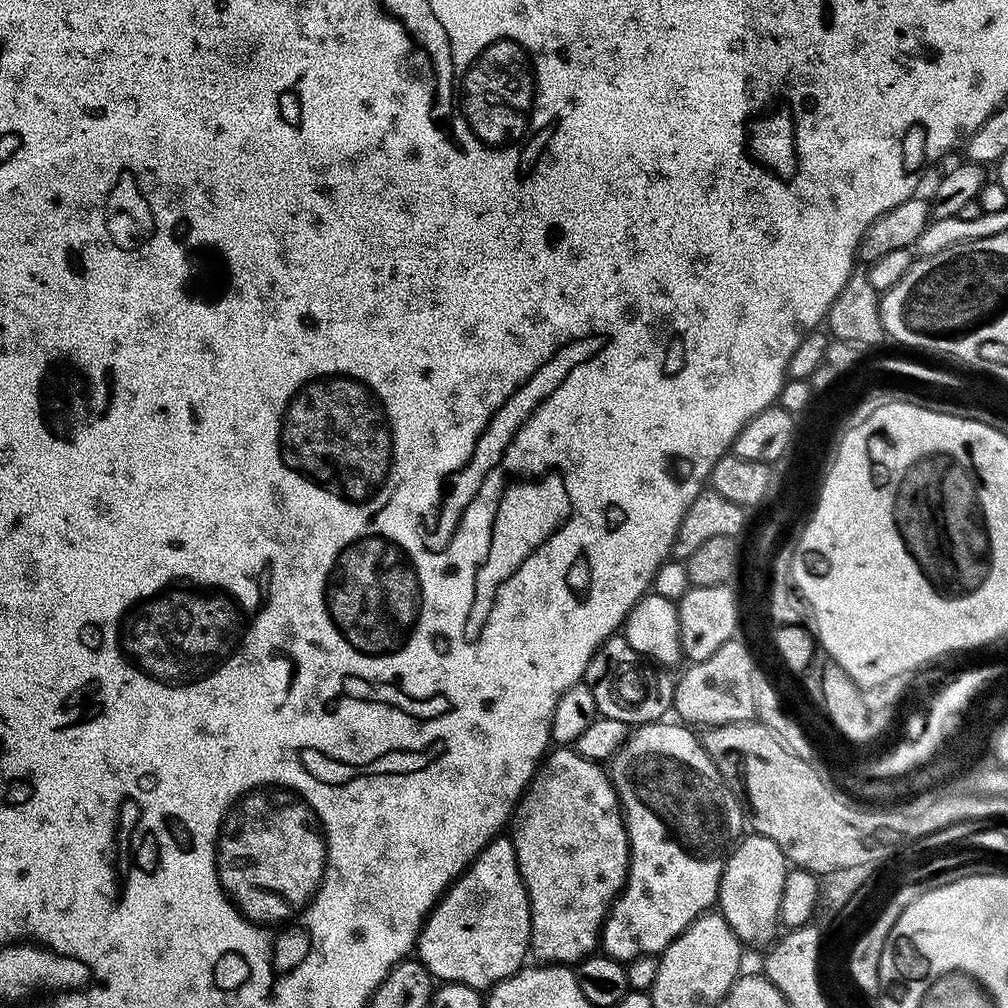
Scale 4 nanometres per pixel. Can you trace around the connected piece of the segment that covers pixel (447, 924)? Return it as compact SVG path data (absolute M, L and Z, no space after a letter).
M497 838L476 855L475 860L465 868L464 875L452 881L452 887L429 912L418 937L418 959L437 981L490 990L525 967L527 960L524 959L529 959L531 939L532 915L528 891L522 882L514 846L511 839Z

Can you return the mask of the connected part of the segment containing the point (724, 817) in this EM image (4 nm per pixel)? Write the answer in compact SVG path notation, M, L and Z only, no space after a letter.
M657 722L639 725L629 735L628 741L612 755L610 761L612 785L616 788L616 797L620 799L620 811L624 814L624 825L628 831L628 880L624 883L624 888L620 891L616 901L613 902L612 907L609 908L607 916L604 917L599 947L602 949L603 955L613 956L621 962L640 960L643 956L660 956L698 917L705 915L711 909L708 908L711 904L713 907L717 903L720 895L720 879L724 873L724 864L728 861L728 853L741 839L742 833L745 831L743 828L746 828L746 817L744 809L740 806L740 799L728 788L728 783L724 781L722 774L718 774L710 754L706 754L701 737L697 733L695 736L692 733L695 731L683 723L668 723Z

